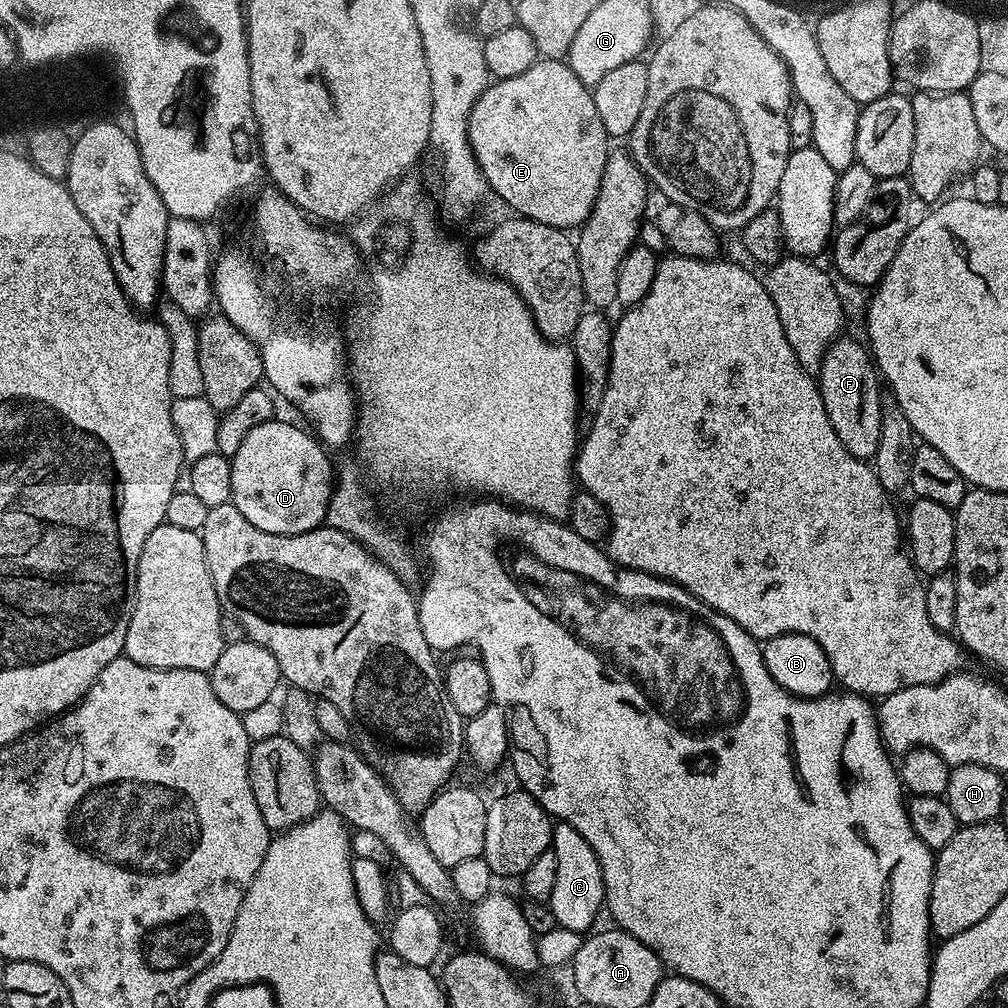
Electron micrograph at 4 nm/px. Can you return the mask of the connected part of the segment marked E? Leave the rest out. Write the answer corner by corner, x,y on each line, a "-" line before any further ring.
540,58
537,59
534,66
530,66
530,70
526,70
526,74
518,74
514,78
506,78
505,80
496,80
489,83
488,88
478,98
478,102
474,102
474,110
470,110
468,142
472,147
476,164
480,167
480,172
484,175
484,180
488,183
489,189
493,193
496,191
497,198
502,203
509,204
513,208
511,211
515,215
524,216
527,220
542,222
546,226
554,226
555,228
565,230
579,229
584,221
587,220
600,189
602,170
608,161
610,151
608,143
610,143
610,137
607,130
602,126
602,118
598,118
598,110
594,106
594,98
592,97
589,85
583,84
570,71
567,63

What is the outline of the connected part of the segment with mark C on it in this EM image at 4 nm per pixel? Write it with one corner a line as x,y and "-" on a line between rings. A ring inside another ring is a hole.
562,823
553,827
550,850
554,858
558,858
558,871
554,881
554,894
550,894
547,906
559,927
571,932
587,933
593,927
591,924
595,922
596,915
605,907
604,879
598,854
594,854
594,846
590,846
590,842
586,842
586,838
582,838
582,834
574,830
574,826

